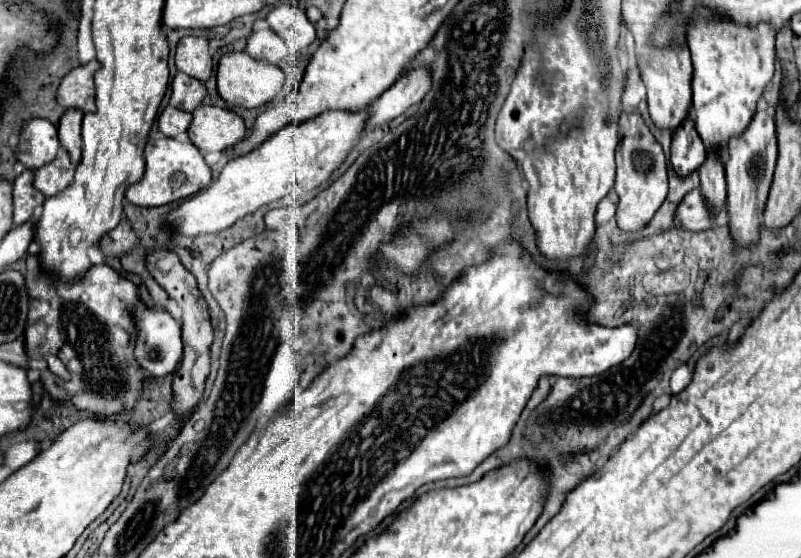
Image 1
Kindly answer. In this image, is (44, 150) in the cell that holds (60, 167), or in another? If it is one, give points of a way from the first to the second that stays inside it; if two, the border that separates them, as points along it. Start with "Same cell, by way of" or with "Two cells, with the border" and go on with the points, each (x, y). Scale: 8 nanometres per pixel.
Two cells, with the border (34, 171), (52, 162), (52, 159), (58, 157), (62, 152)

